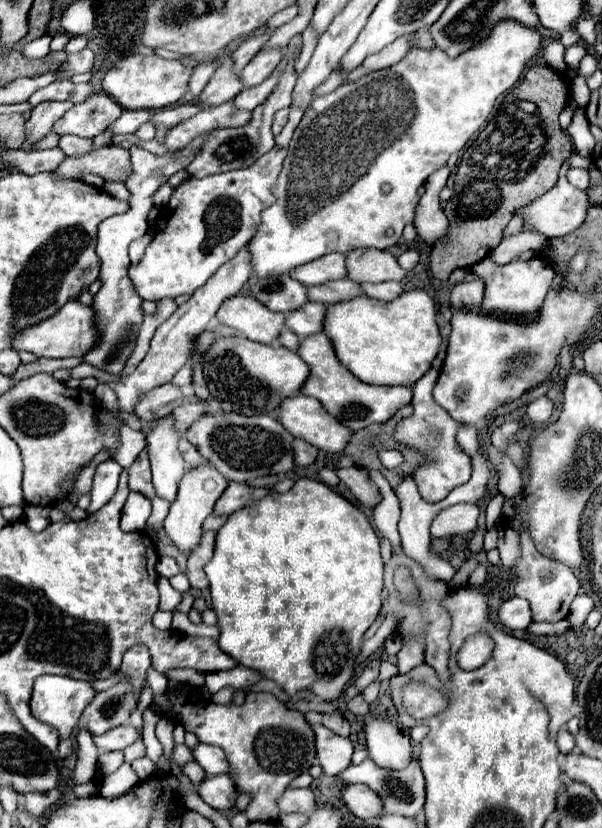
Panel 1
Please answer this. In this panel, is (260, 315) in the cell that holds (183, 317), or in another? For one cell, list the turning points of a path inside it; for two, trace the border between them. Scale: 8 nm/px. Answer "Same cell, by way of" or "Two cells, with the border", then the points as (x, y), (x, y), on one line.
Two cells, with the border (215, 320), (220, 306), (228, 298), (237, 296), (243, 291)

